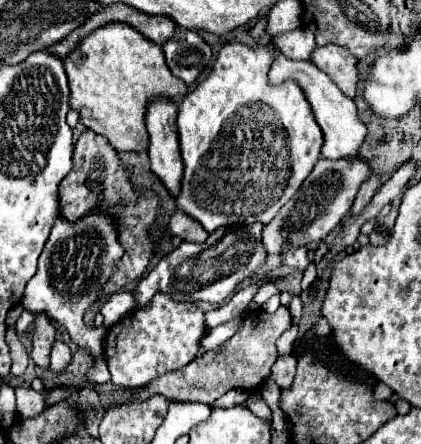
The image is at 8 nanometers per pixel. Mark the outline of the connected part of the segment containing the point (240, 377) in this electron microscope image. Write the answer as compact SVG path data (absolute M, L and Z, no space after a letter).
M279 306L273 314L267 314L265 310L255 310L255 312L249 310L239 330L227 342L223 342L217 350L201 354L199 358L189 362L183 370L163 374L151 380L149 386L135 390L127 398L119 398L119 400L113 400L111 404L103 404L103 408L107 410L107 408L123 406L127 402L141 402L145 398L151 398L151 394L165 396L169 402L203 402L207 406L213 406L213 402L229 390L237 390L237 388L255 390L263 384L263 380L269 378L271 366L277 360L275 340L289 326L291 326L291 314L289 314L289 308L285 306Z

